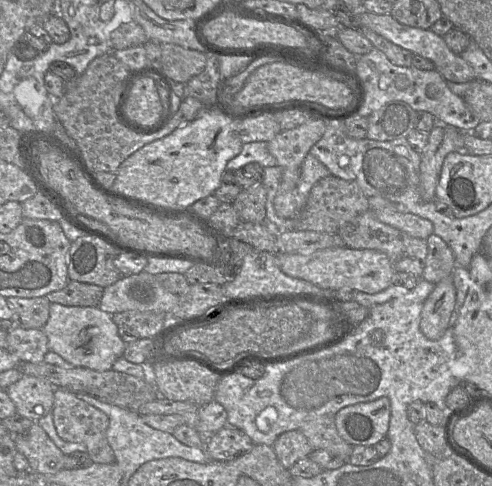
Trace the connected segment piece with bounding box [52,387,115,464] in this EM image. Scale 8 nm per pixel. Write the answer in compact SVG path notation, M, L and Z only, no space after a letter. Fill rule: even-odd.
M55 387L52 413L56 431L63 440L83 444L94 463L115 462L114 452L106 437L109 418L105 413L81 400L76 393L65 387Z

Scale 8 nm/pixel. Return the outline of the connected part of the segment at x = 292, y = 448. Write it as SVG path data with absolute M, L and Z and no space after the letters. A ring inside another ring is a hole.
M299 429L282 433L275 440L272 448L280 463L288 470L313 451L307 438Z

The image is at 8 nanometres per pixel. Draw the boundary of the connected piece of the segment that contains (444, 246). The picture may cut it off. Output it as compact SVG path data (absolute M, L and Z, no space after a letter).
M432 233L427 238L428 252L422 279L437 284L452 275L456 261L448 244L438 235Z

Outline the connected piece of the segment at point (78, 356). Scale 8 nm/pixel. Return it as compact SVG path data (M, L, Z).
M50 303L49 318L42 330L47 337L49 351L57 353L75 367L110 370L115 360L122 357L125 349L125 342L119 335L112 315L99 307Z

